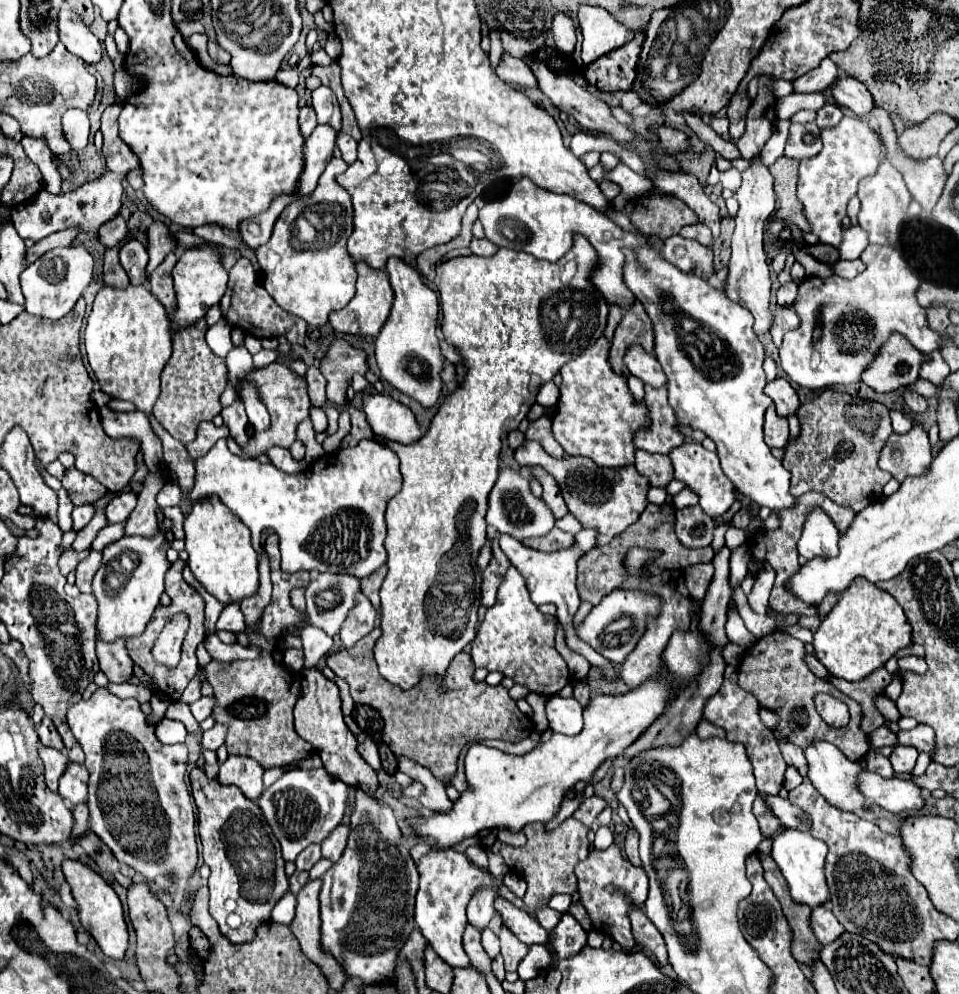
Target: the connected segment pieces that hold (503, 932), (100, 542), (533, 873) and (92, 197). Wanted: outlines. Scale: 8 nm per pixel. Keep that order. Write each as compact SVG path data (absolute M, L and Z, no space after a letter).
M494 915L494 919L490 921L488 925L502 941L502 957L504 957L504 963L508 963L510 967L512 965L518 965L522 961L522 957L526 955L526 945L522 945L516 935L512 931L508 931L506 927L502 927L502 921L498 919L498 915Z
M124 523L106 525L106 527L96 535L96 539L94 539L94 543L92 543L92 549L96 549L96 551L102 553L106 545L110 545L110 543L114 543L116 539L122 539L122 537L124 537Z
M568 817L560 827L546 831L544 823L528 823L524 827L524 833L528 837L528 843L524 847L510 847L500 841L492 845L494 853L500 853L506 861L506 865L512 871L524 871L524 879L528 883L528 891L524 895L524 903L530 909L536 909L542 903L548 903L552 895L556 893L569 893L572 895L577 888L576 875L574 875L574 865L582 859L588 857L588 831L590 827L582 825L574 817Z
M122 103L110 105L102 115L100 131L104 133L102 155L106 161L106 173L102 177L98 177L96 181L84 183L80 189L70 191L70 193L50 195L46 189L40 189L38 195L32 199L32 203L14 209L12 221L14 221L14 227L22 239L40 241L56 231L62 231L62 229L68 229L74 225L82 227L84 231L98 231L98 227L102 223L106 223L106 219L112 219L114 215L118 215L118 211L122 207L122 195L124 195L122 183L124 183L128 171L132 171L140 165L140 161L132 153L132 149L118 137L118 115L120 115L122 107L124 107Z

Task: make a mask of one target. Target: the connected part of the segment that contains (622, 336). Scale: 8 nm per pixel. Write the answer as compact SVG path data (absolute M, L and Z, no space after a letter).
M634 303L632 307L628 307L622 315L622 321L618 323L616 331L614 331L614 339L612 339L612 351L610 351L610 363L612 369L618 375L628 377L628 369L624 363L624 355L632 345L640 345L644 347L646 353L652 353L654 347L654 337L652 337L652 323L650 317L646 315L646 311L642 309L642 303Z

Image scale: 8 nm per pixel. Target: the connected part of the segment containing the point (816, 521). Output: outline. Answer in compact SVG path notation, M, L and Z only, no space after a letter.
M814 509L808 515L802 537L798 541L798 551L804 559L830 559L838 555L838 529L822 509Z

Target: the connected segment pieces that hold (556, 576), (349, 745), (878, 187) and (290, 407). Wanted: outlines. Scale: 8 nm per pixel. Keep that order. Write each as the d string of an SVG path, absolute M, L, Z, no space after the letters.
M582 529L580 533L574 535L574 545L568 547L568 549L560 549L560 551L554 551L554 553L544 553L544 551L534 551L532 547L526 547L524 543L520 543L518 539L512 539L510 535L500 535L498 537L498 543L502 547L502 551L506 553L506 557L510 559L512 565L516 565L516 569L524 575L526 579L526 585L528 585L528 591L530 591L530 597L534 603L554 603L558 607L558 621L564 629L564 637L566 637L566 645L580 653L582 657L588 659L590 665L598 667L600 673L604 675L606 681L616 681L616 669L614 665L604 659L600 653L596 653L590 645L586 645L578 635L576 635L576 627L572 625L572 619L574 619L574 613L580 605L580 597L578 597L578 591L576 591L576 563L578 559L588 553L592 547L594 547L594 531L586 531Z
M316 667L304 669L302 671L300 697L298 697L296 707L294 707L296 733L302 739L306 739L318 751L326 771L338 775L344 783L348 783L352 787L358 787L368 795L374 795L380 789L376 771L358 753L358 749L356 749L358 741L356 741L354 733L348 729L340 705L342 705L342 701L340 701L340 691L338 691L336 683L326 679Z
M884 157L874 175L864 177L858 185L858 197L862 201L862 209L858 213L858 223L868 231L870 243L896 246L899 243L900 232L906 219L906 209L910 203L908 187L902 175L892 167L892 163Z
M272 363L266 365L262 369L256 369L254 375L250 375L254 379L254 383L258 383L260 391L262 391L262 401L268 407L270 413L270 429L262 431L260 437L250 437L248 443L242 447L244 453L252 459L264 455L268 449L272 447L284 447L288 449L294 441L296 441L296 427L300 421L304 421L308 417L310 411L310 399L308 399L308 383L304 377L296 375L290 367L280 365L280 363Z

